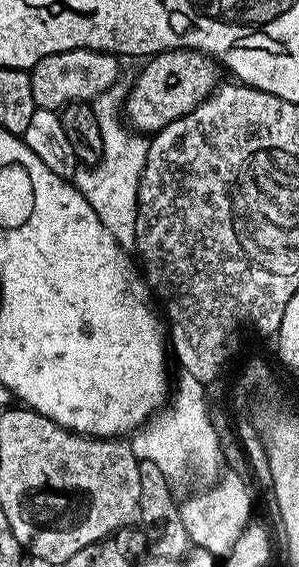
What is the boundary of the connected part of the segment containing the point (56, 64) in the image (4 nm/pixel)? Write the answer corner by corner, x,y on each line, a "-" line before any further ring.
87,47
76,51
45,55
36,65
29,68
32,85
32,101
35,107
60,112
70,103
83,99
93,101
115,82
119,56
109,51
93,51

